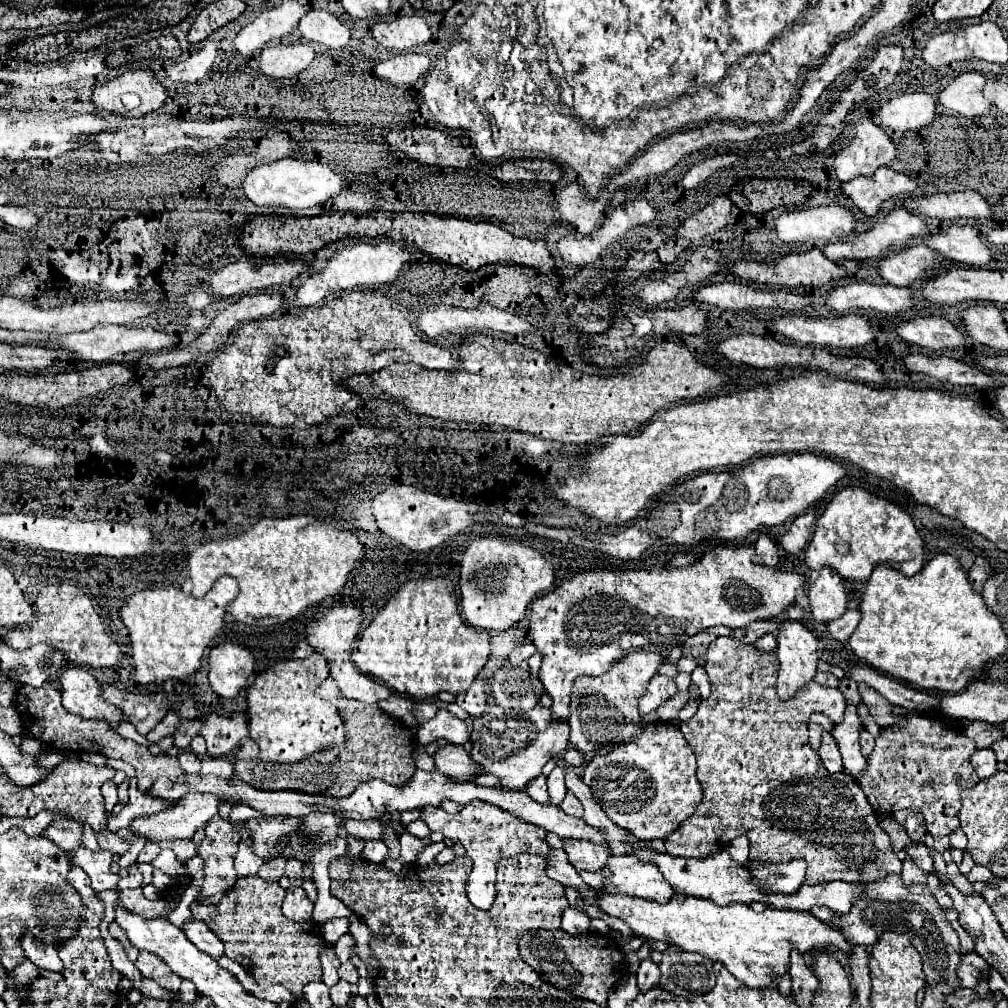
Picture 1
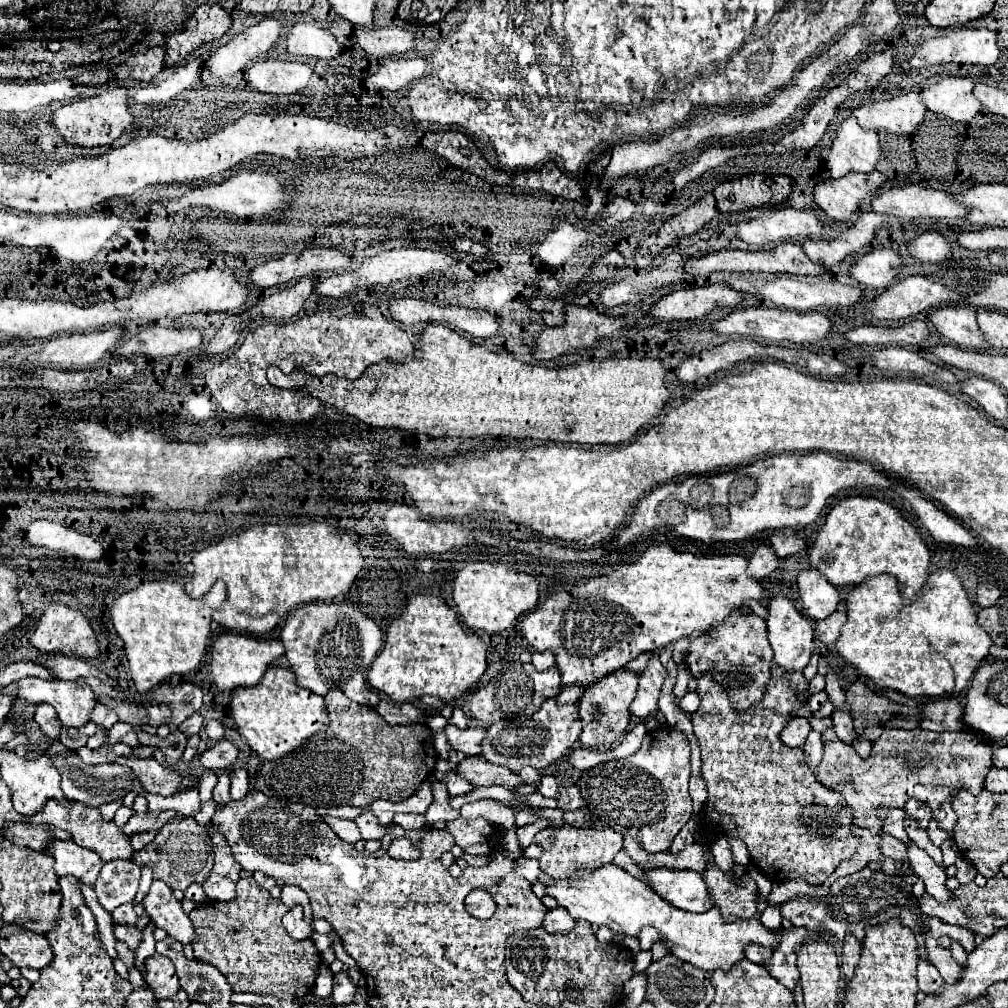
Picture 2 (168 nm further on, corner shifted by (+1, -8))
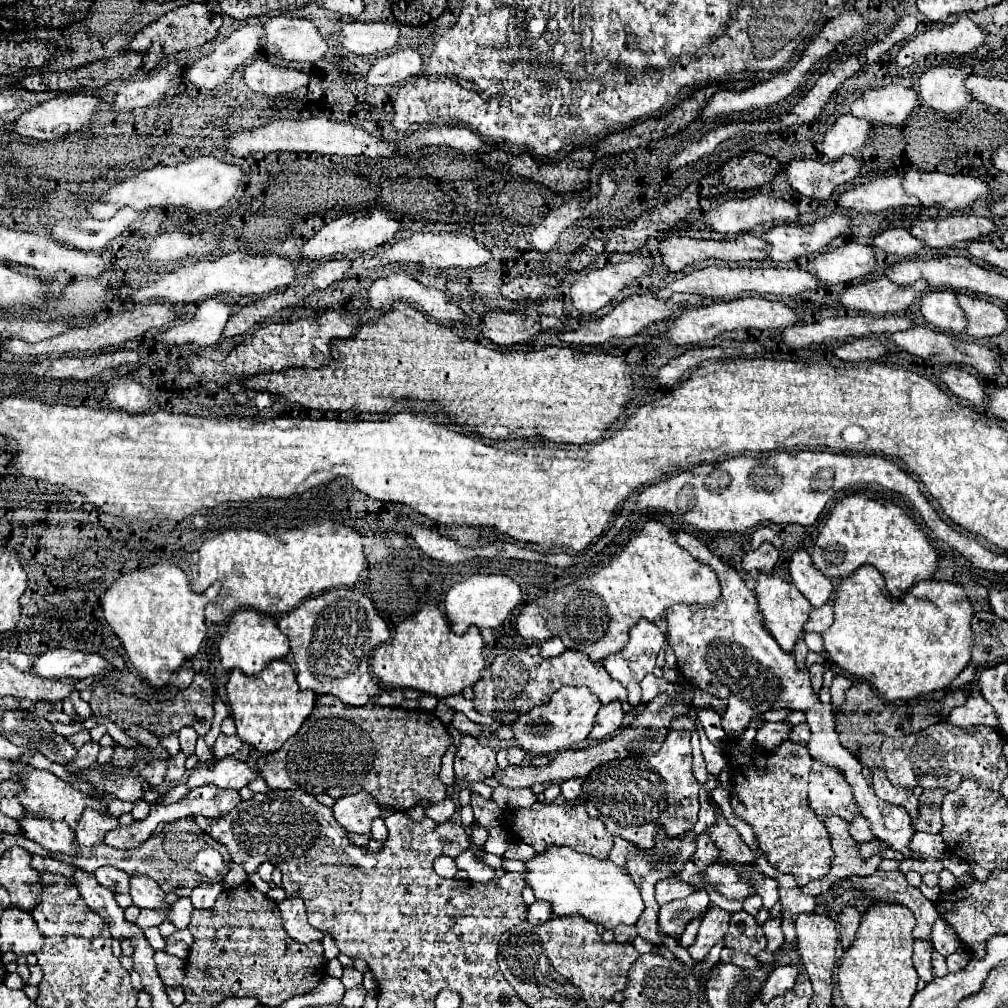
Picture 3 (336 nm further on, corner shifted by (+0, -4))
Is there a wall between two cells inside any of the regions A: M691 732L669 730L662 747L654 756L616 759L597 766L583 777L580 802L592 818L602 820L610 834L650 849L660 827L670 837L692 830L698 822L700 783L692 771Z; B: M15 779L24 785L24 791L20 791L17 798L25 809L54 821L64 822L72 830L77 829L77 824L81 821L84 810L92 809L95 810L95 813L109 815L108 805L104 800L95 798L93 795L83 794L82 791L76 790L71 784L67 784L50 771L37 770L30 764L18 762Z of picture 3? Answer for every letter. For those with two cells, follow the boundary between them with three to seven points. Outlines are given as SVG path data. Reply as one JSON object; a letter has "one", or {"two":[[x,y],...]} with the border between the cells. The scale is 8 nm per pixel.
{"A":"one","B":"one"}

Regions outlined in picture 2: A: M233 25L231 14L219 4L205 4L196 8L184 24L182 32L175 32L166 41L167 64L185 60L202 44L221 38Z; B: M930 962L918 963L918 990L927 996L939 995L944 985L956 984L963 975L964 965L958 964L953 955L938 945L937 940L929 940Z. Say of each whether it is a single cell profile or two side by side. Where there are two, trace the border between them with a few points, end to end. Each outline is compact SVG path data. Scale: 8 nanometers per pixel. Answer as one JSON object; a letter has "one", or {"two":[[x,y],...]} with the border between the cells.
{"A":"one","B":{"two":[[929,962],[941,974],[944,984]]}}

